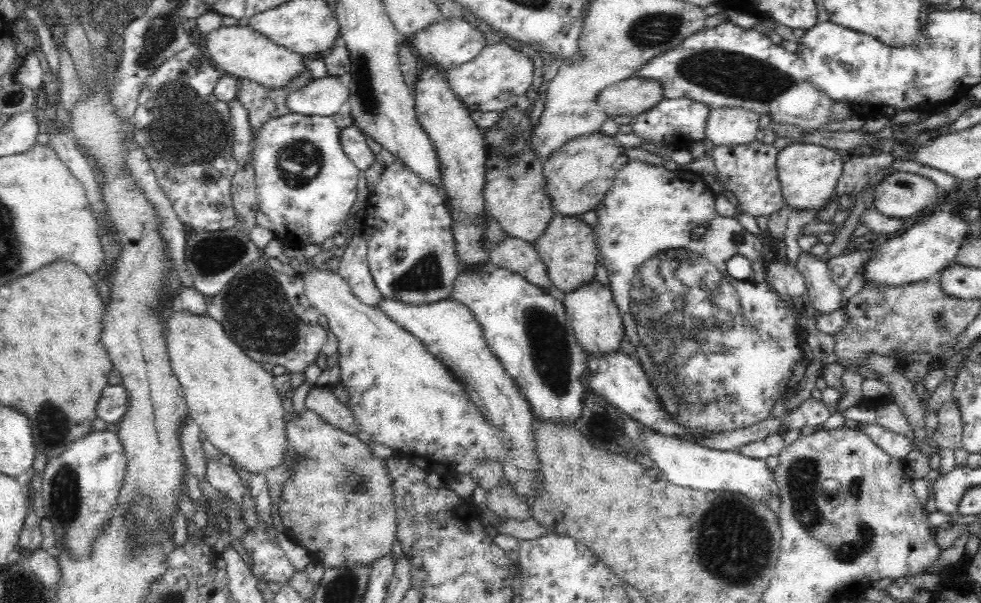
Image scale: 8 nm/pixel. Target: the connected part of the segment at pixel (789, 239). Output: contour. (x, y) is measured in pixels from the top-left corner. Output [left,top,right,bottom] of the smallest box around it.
[784,197,833,264]

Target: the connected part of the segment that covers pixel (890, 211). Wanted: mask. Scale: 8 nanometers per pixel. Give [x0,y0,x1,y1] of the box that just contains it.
[873,171,940,218]

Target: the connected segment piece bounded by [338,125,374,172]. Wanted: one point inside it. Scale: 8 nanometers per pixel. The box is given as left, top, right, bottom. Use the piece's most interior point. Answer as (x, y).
(353, 143)

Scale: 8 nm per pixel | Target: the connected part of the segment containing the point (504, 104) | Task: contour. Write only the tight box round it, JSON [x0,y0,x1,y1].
[448,43,533,113]

